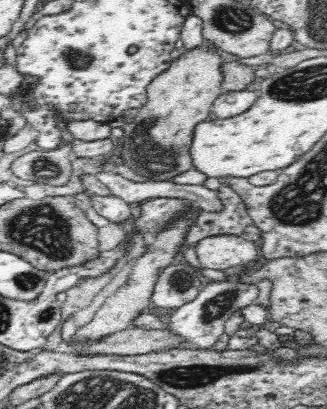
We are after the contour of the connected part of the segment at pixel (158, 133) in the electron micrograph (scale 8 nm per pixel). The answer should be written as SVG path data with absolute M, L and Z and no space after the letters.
M212 43L201 45L191 51L181 50L181 56L168 65L164 73L160 73L147 87L146 103L140 108L138 114L128 121L121 122L123 129L122 141L119 144L124 165L134 169L134 173L152 181L169 181L177 177L179 173L190 171L194 165L189 152L194 128L200 122L213 118L211 113L212 103L223 92L223 73L221 65L222 57L216 53Z

